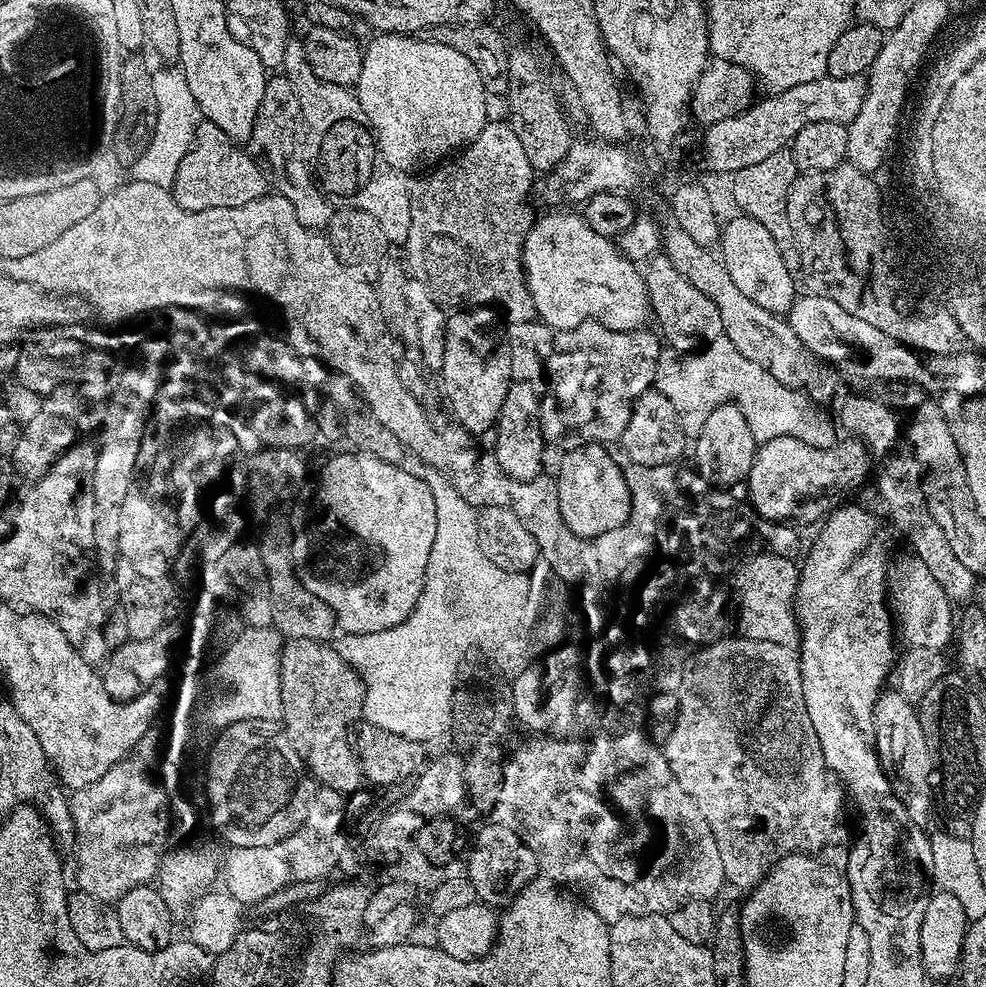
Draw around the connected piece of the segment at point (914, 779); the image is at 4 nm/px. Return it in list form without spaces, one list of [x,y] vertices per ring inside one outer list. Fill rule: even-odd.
[[[897,690],[881,691],[876,700],[876,705],[872,711],[872,726],[874,729],[874,747],[876,757],[880,760],[880,767],[883,768],[889,784],[892,786],[892,792],[906,806],[910,814],[913,825],[920,826],[928,820],[928,779],[934,776],[934,761],[930,750],[926,746],[926,734],[922,734],[920,717],[913,703],[908,702]]]

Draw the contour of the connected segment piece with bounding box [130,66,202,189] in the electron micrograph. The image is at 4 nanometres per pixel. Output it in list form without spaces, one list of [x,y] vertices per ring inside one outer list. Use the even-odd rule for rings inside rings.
[[[164,66],[161,72],[153,71],[152,85],[158,122],[143,154],[130,165],[130,176],[133,180],[154,182],[154,186],[171,189],[174,174],[178,172],[178,162],[182,162],[182,158],[186,158],[192,149],[192,140],[196,137],[196,128],[202,117],[198,102],[194,102],[194,94],[190,94],[190,86],[186,86],[183,72],[172,66]]]

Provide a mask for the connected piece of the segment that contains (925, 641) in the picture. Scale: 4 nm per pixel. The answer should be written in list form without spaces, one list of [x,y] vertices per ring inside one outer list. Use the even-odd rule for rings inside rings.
[[[905,554],[891,561],[888,569],[888,598],[891,611],[894,613],[894,624],[904,635],[906,645],[913,648],[929,648],[934,652],[945,651],[954,640],[953,603],[938,582],[934,582],[934,574],[926,570],[926,566],[918,557]]]

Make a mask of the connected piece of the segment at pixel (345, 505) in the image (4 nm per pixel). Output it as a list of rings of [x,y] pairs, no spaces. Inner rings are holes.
[[[355,450],[345,451],[345,456],[336,456],[320,473],[316,476],[316,497],[312,500],[312,505],[309,506],[308,512],[304,508],[296,508],[290,512],[290,519],[292,521],[292,566],[296,571],[296,576],[300,580],[302,586],[310,594],[314,594],[314,598],[320,598],[326,606],[330,606],[330,610],[336,614],[336,626],[341,633],[344,634],[378,634],[378,630],[390,630],[394,626],[398,626],[405,620],[413,610],[416,609],[418,598],[424,592],[424,575],[426,574],[426,566],[430,562],[430,546],[434,546],[434,526],[436,519],[434,518],[434,494],[430,494],[430,486],[424,479],[420,477],[415,471],[407,472],[407,467],[398,464],[387,464],[373,456],[365,456]]]

